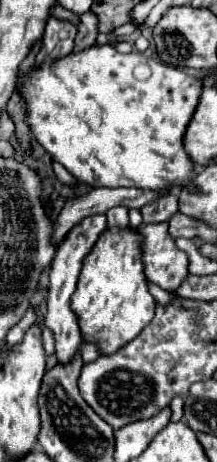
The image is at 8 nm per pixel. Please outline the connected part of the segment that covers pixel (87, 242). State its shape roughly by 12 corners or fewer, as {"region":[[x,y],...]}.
{"region":[[103,214],[85,218],[59,244],[49,266],[45,326],[57,364],[83,344],[69,300],[81,260],[107,228]]}

